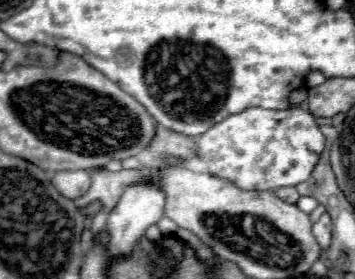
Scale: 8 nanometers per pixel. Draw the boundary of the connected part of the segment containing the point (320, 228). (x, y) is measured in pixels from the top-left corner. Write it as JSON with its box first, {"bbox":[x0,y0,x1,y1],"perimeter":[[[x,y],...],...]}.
{"bbox":[312,214,332,252],"perimeter":[[[322,214],[322,218],[312,226],[312,234],[318,240],[322,252],[330,246],[330,232],[332,232],[332,218],[330,214]]]}

